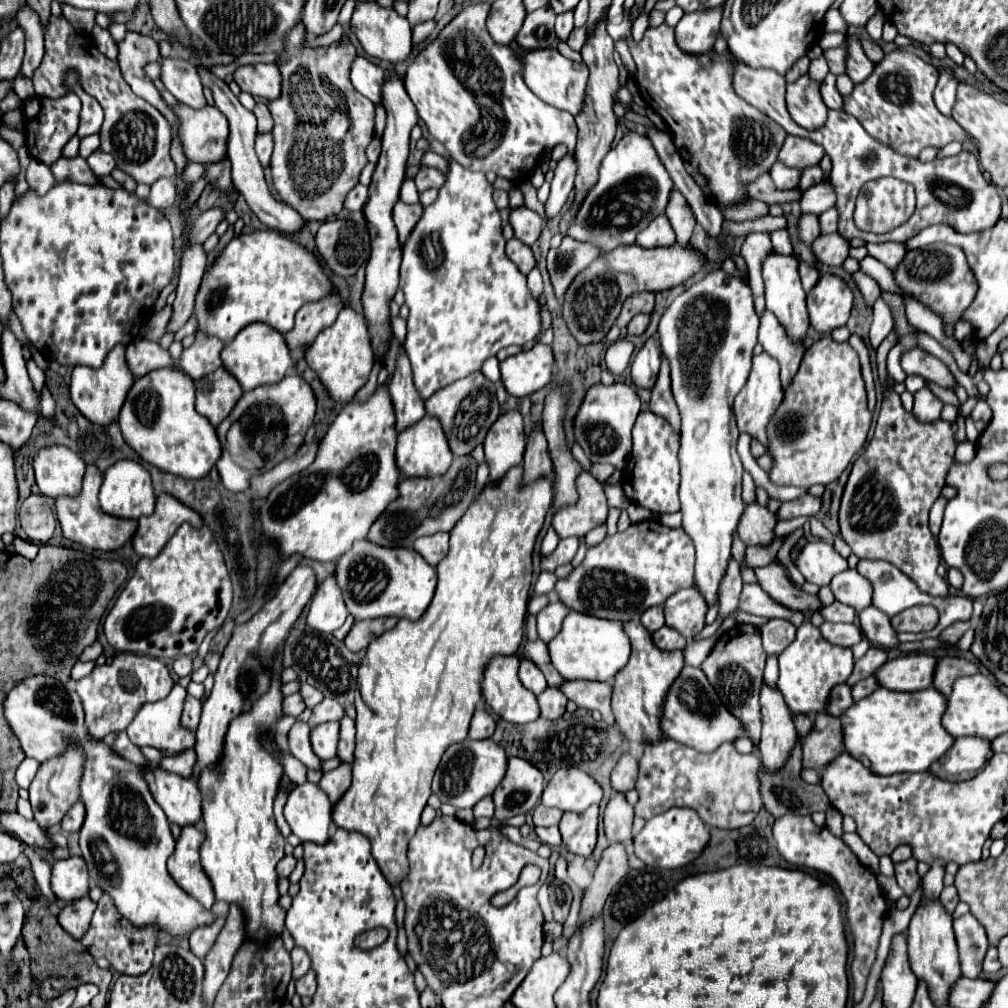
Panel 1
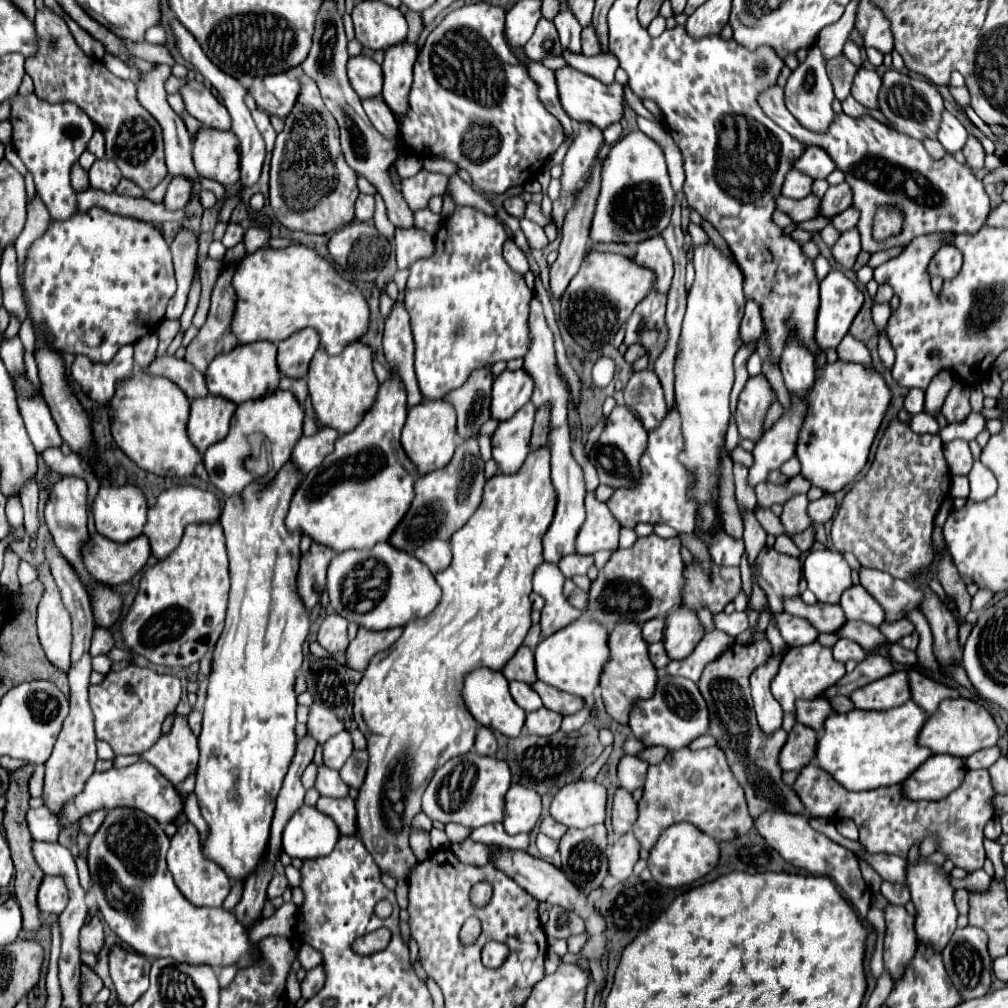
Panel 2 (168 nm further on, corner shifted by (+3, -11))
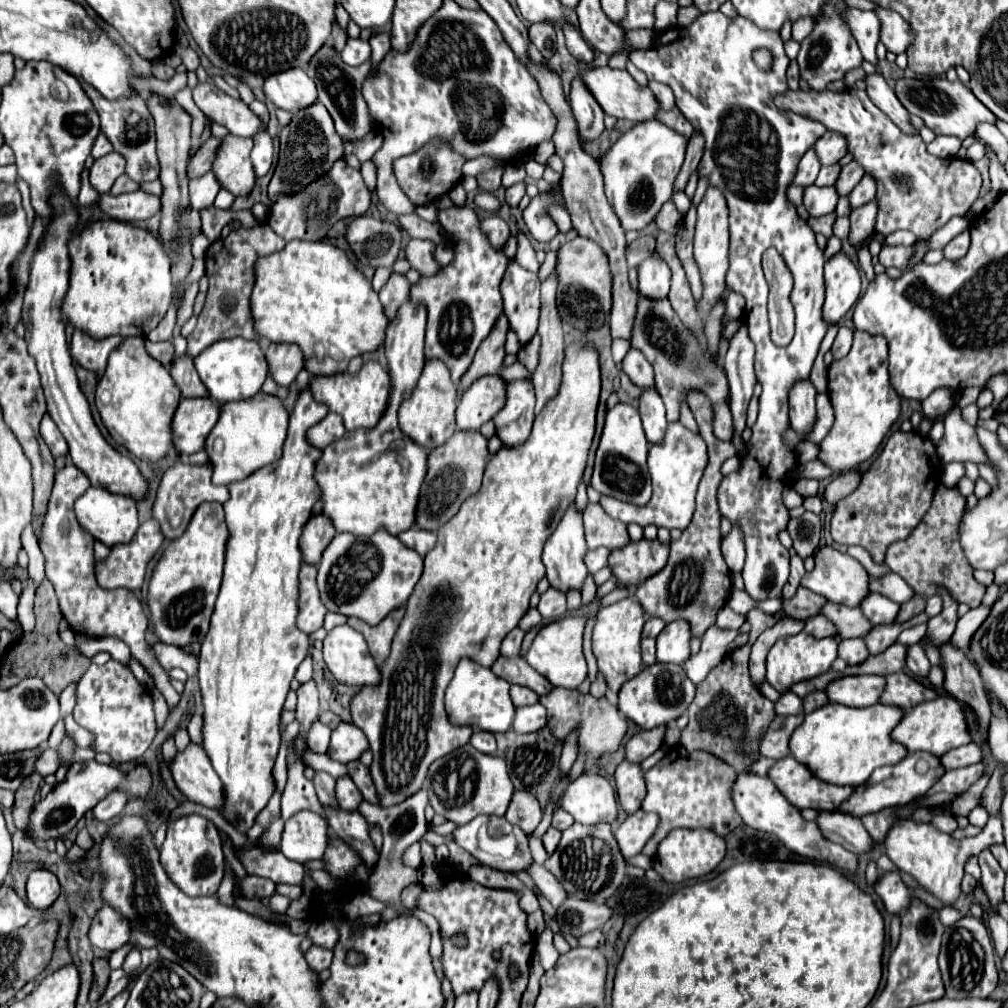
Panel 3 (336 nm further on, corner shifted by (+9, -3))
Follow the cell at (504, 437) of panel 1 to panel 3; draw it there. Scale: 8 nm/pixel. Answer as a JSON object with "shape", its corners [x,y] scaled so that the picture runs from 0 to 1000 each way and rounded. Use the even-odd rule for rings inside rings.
{"shape":[[[527,376],[503,380],[501,396],[501,404],[489,414],[493,432],[503,443],[517,441],[525,434],[531,414],[531,388]]]}

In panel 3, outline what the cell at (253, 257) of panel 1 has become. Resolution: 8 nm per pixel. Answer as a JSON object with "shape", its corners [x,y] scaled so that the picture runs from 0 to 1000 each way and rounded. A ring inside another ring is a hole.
{"shape":[[[287,239],[281,249],[259,255],[253,265],[253,285],[249,293],[249,309],[253,326],[259,334],[273,340],[295,340],[303,354],[303,366],[309,374],[342,370],[350,354],[372,350],[382,340],[382,326],[386,316],[368,285],[368,279],[346,259],[344,251],[326,239]]]}

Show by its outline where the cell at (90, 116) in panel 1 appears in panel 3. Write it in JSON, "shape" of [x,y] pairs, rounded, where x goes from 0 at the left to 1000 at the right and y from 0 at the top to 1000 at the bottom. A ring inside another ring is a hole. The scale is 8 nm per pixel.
{"shape":[[[100,132],[98,136],[96,136],[96,140],[94,140],[94,144],[92,144],[92,150],[90,150],[90,154],[92,154],[92,158],[98,158],[98,156],[104,156],[106,152],[110,152],[112,150],[112,144],[108,142],[108,138]]]}

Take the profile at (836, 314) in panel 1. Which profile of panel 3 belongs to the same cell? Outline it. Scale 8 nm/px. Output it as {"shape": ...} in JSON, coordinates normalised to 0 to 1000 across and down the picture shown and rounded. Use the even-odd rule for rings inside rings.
{"shape":[[[830,251],[818,261],[818,303],[816,313],[822,320],[830,320],[852,297],[854,275],[848,261],[838,253]]]}

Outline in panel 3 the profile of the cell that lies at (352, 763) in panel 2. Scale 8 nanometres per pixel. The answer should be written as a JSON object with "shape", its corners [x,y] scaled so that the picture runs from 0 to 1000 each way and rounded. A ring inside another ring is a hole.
{"shape":[[[350,755],[344,759],[346,761],[346,769],[348,773],[354,777],[354,781],[358,783],[362,795],[370,797],[370,799],[376,799],[376,789],[374,789],[374,783],[370,779],[370,773],[368,773],[368,767],[366,763],[358,757],[358,755]]]}

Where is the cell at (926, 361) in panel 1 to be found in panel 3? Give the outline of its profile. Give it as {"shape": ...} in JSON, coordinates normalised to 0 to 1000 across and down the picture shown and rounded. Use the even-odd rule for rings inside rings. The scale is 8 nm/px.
{"shape":[[[945,404],[938,414],[938,434],[930,441],[930,451],[936,459],[963,457],[967,461],[977,459],[985,463],[985,459],[981,457],[977,445],[969,436],[967,426],[953,416],[951,404]]]}

